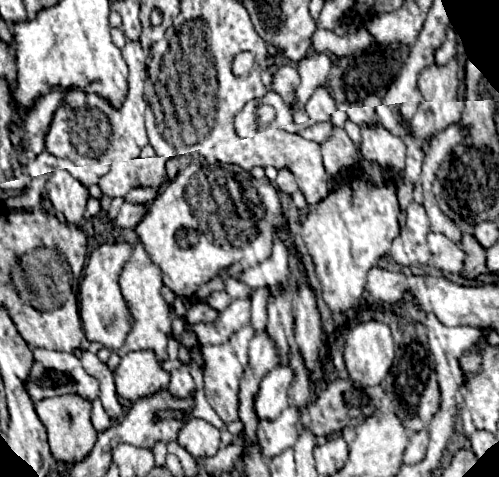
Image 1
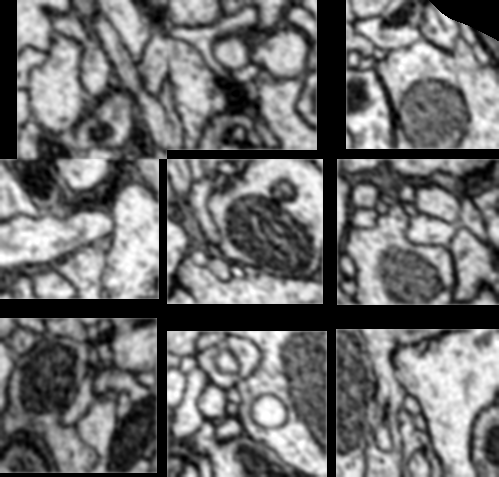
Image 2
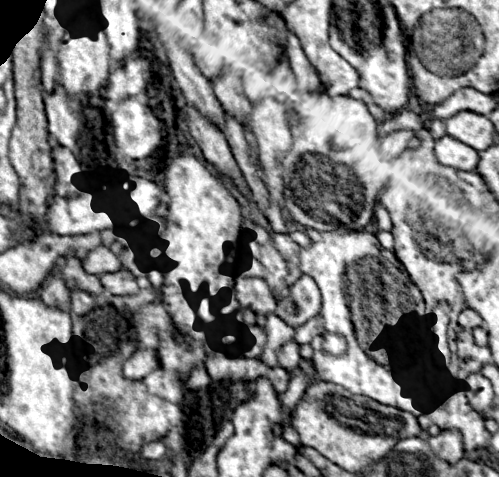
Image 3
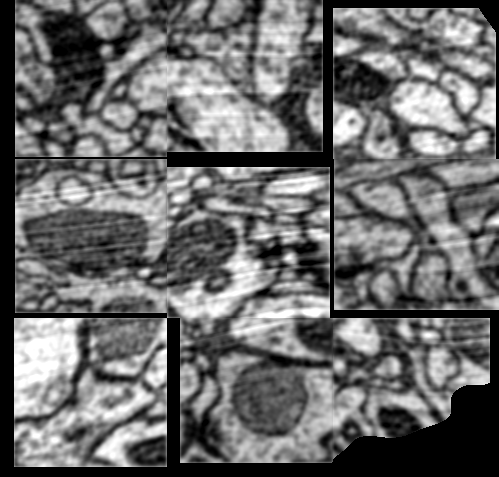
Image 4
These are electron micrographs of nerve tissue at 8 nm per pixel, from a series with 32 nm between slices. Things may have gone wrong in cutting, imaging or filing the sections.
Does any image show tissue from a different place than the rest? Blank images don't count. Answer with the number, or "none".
none

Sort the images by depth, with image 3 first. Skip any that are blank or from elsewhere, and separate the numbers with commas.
3, 4, 2, 1

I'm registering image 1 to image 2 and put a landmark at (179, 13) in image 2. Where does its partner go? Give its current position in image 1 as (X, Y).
(210, 438)

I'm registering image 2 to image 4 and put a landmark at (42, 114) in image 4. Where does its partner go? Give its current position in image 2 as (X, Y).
(194, 459)

